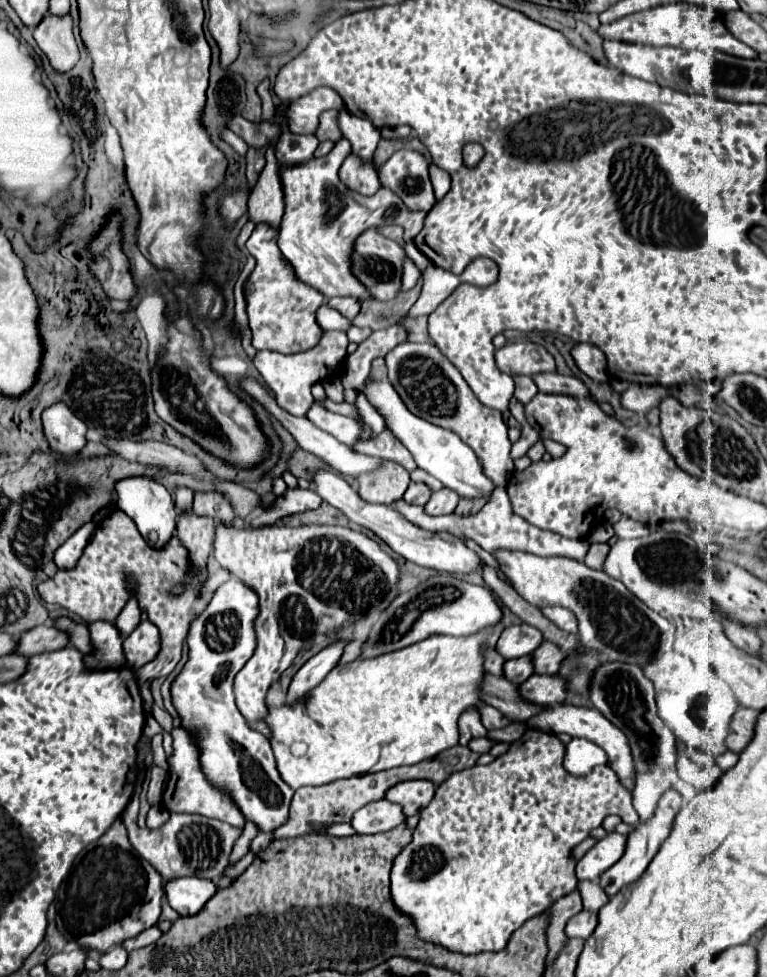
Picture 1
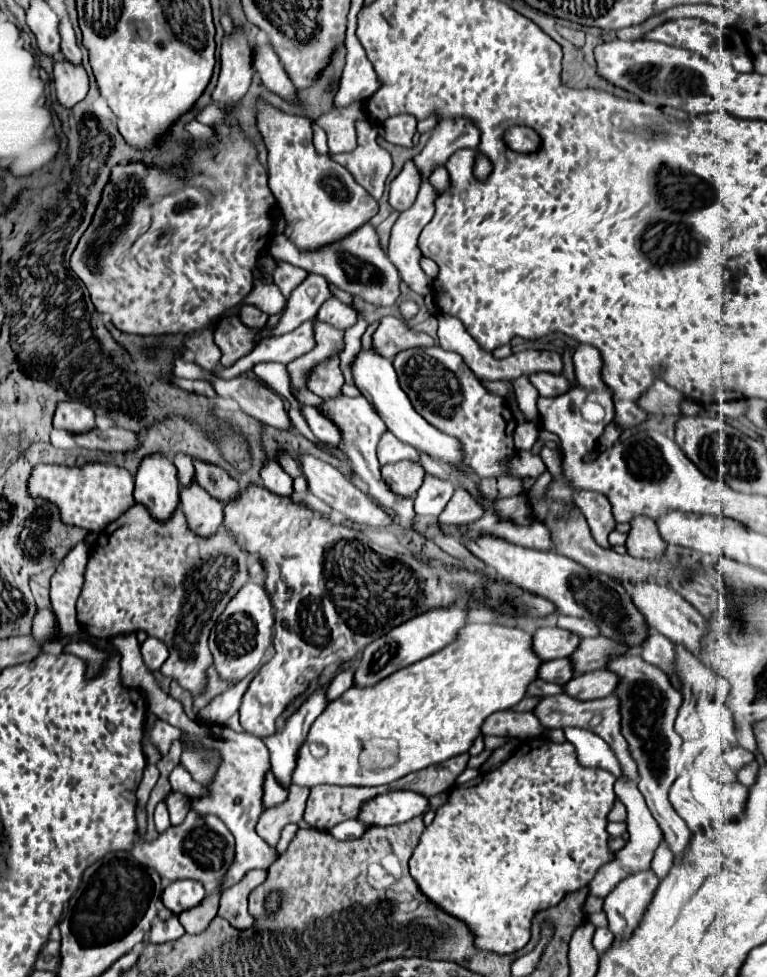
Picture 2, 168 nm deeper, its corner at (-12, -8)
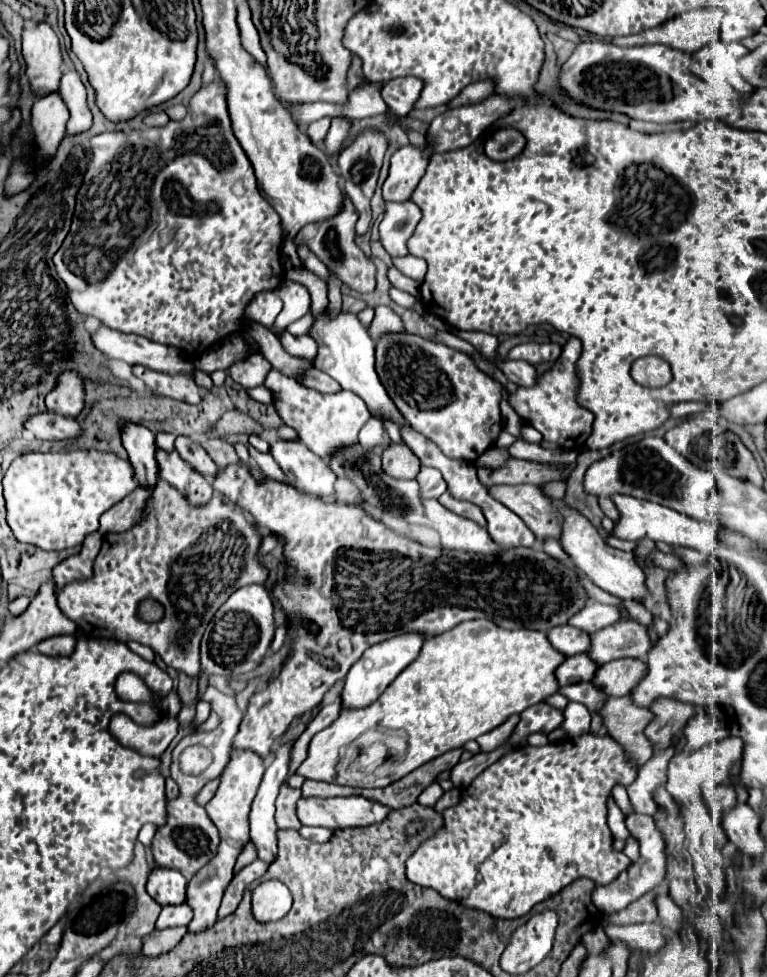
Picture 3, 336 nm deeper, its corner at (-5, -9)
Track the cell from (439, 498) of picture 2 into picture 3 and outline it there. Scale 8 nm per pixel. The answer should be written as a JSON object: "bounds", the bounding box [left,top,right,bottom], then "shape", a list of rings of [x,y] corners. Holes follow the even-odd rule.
{"bounds":[416,468,446,500],"shape":[[[422,468],[416,476],[416,482],[420,484],[420,498],[438,500],[446,492],[446,482],[442,474],[436,468]]]}

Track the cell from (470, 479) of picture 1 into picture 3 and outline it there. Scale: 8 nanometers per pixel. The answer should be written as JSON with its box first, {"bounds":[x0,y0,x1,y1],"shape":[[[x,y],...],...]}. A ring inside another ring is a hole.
{"bounds":[310,312,410,428],"shape":[[[322,312],[320,316],[316,316],[316,326],[312,326],[310,336],[318,342],[318,356],[314,362],[318,370],[332,376],[344,390],[352,390],[354,394],[358,394],[366,402],[372,416],[394,422],[400,428],[410,426],[406,418],[400,414],[400,410],[396,408],[396,404],[392,402],[392,398],[388,396],[386,388],[382,386],[376,374],[376,368],[374,368],[376,344],[368,336],[368,330],[360,324],[356,314],[340,312],[338,316],[328,316],[326,312]]]}

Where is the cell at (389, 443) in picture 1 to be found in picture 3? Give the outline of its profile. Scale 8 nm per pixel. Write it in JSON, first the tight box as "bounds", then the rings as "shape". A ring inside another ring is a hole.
{"bounds":[360,418,392,452],"shape":[[[370,418],[366,422],[366,426],[360,430],[360,444],[366,448],[366,450],[376,450],[376,452],[382,452],[384,446],[388,448],[392,444],[392,440],[388,438],[388,432],[386,428],[382,426],[380,420],[376,418]]]}

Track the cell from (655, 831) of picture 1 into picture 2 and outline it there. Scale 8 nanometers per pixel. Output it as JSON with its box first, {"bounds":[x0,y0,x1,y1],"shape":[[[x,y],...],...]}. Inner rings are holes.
{"bounds":[603,869,659,941],"shape":[[[649,869],[627,877],[627,881],[621,881],[621,885],[617,885],[617,889],[607,897],[603,911],[607,913],[615,941],[631,937],[631,933],[639,927],[657,887],[659,879]]]}

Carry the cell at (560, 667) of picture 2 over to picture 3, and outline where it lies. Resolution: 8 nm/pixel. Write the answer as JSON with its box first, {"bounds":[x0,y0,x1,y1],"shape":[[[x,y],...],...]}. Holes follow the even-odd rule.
{"bounds":[556,654,596,686],"shape":[[[576,654],[566,658],[558,668],[556,668],[556,680],[560,686],[576,684],[576,682],[588,682],[592,680],[596,672],[596,664],[588,658],[588,654]]]}

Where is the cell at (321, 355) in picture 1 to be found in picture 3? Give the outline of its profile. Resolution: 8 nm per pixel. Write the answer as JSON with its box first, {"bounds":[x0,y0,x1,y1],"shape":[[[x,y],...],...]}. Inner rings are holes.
{"bounds":[288,312,314,332],"shape":[[[308,312],[306,316],[302,316],[300,320],[296,320],[294,324],[288,326],[290,332],[310,332],[310,328],[314,326],[314,316]]]}

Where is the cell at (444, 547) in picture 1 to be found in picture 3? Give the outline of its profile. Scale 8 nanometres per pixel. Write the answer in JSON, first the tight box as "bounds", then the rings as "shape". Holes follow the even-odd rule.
{"bounds":[270,440,336,500],"shape":[[[278,440],[270,446],[270,454],[286,472],[288,484],[298,488],[302,494],[334,500],[336,474],[320,456],[312,454],[306,444]]]}

